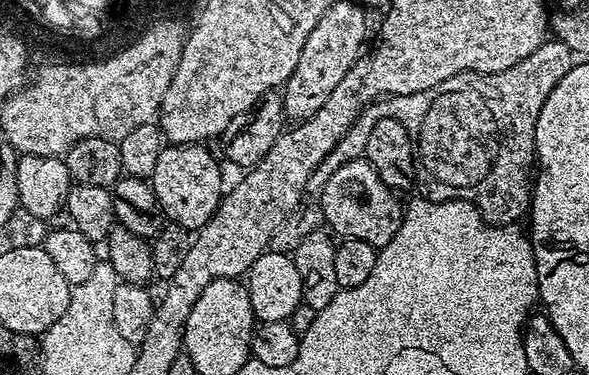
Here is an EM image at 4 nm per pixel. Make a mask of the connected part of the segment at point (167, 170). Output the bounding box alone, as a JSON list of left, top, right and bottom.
[151,144,221,231]

